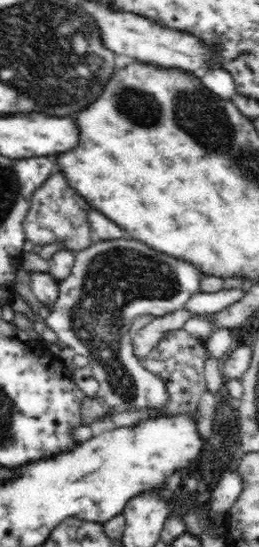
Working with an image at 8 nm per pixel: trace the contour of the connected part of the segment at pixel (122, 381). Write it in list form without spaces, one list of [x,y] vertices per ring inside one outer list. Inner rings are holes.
[[[121,238],[95,242],[91,247],[74,254],[71,275],[58,283],[59,297],[53,303],[46,325],[55,331],[58,341],[62,341],[65,347],[70,347],[76,355],[88,360],[93,379],[99,383],[98,395],[112,412],[131,410],[156,416],[169,403],[169,394],[163,378],[147,370],[143,366],[144,361],[134,355],[133,338],[129,327],[138,316],[145,314],[161,316],[183,309],[193,294],[200,291],[202,277],[203,273],[200,273],[199,268],[190,261],[155,251],[139,240]]]

